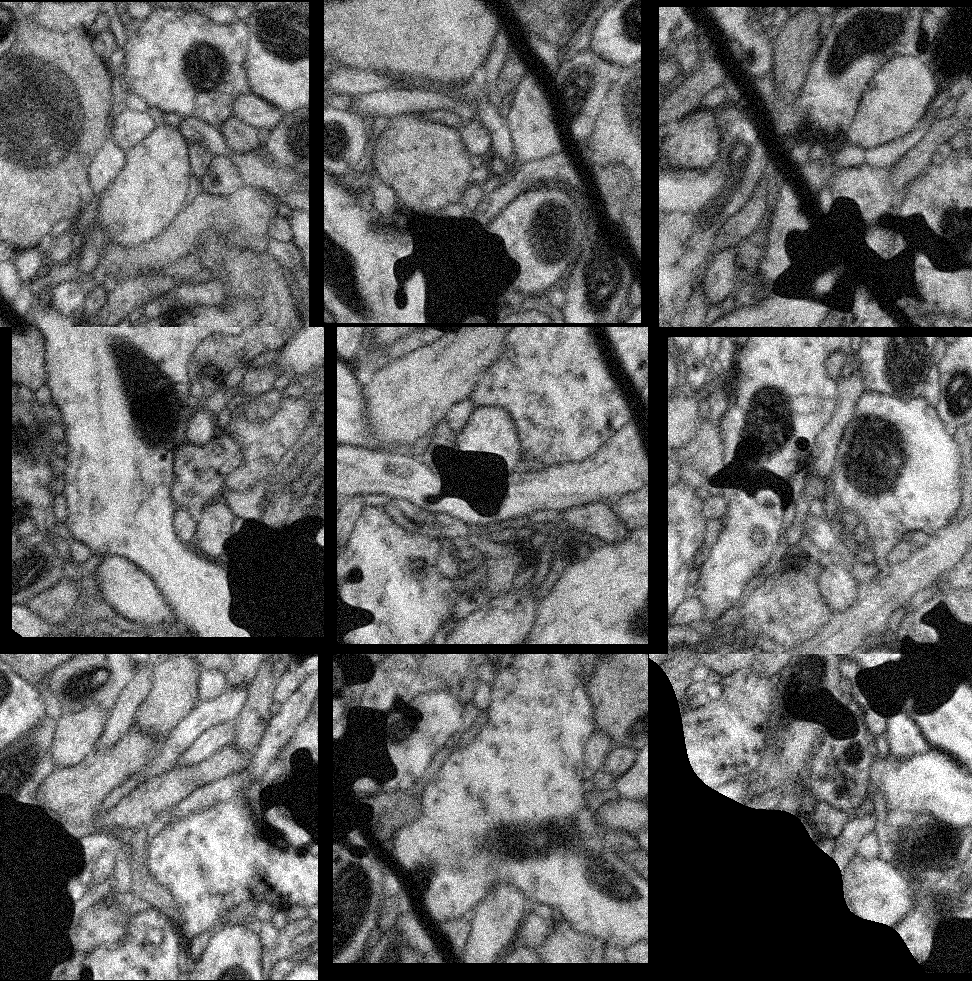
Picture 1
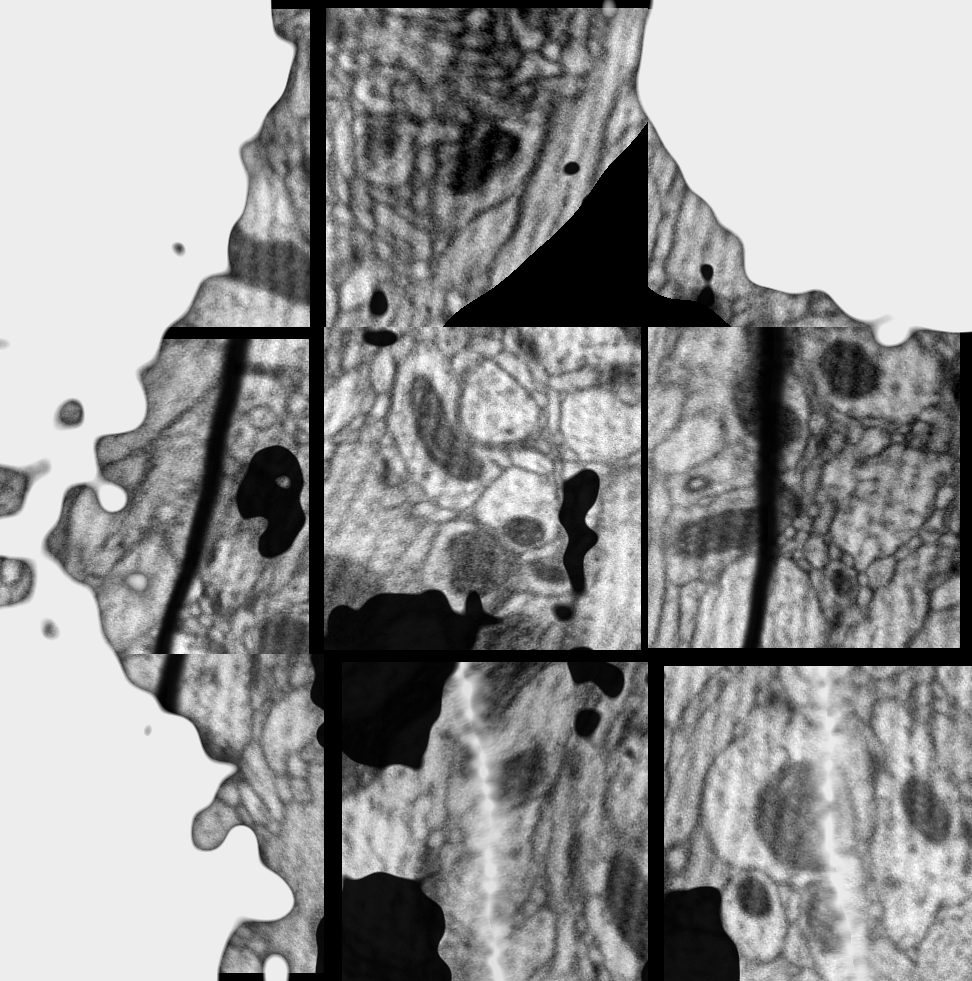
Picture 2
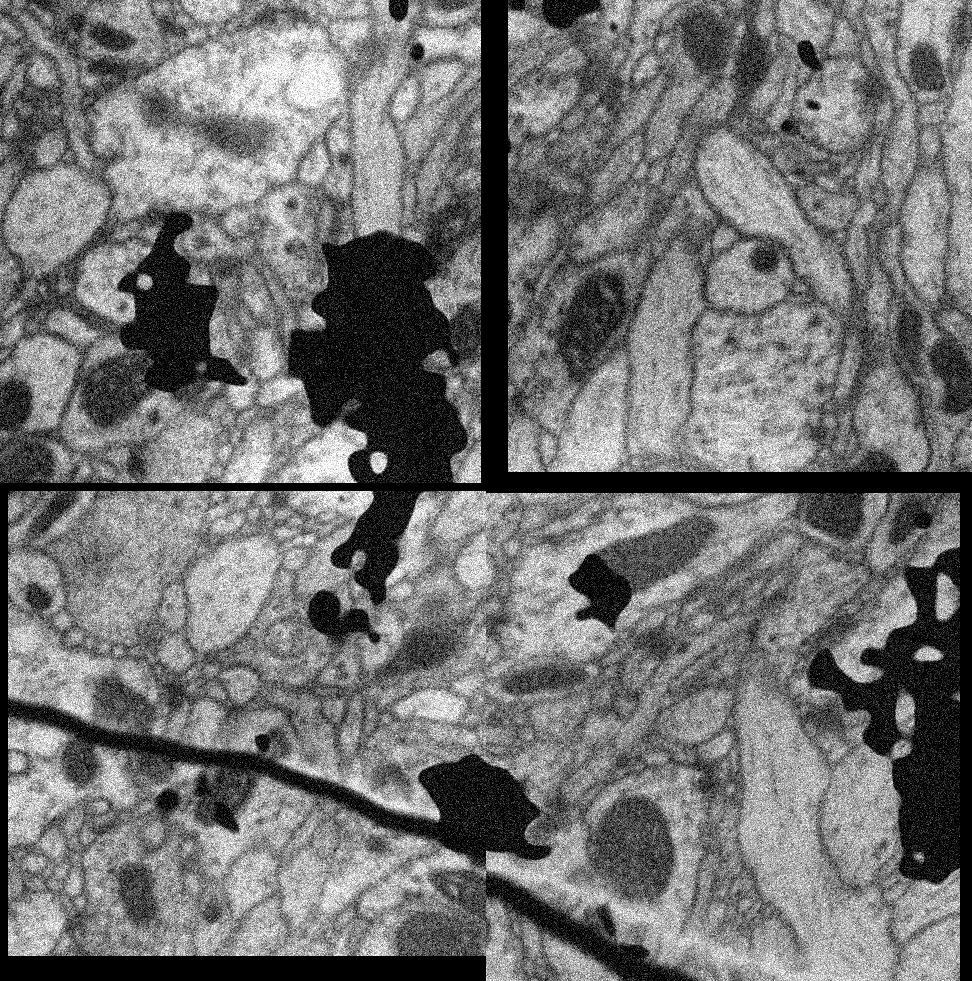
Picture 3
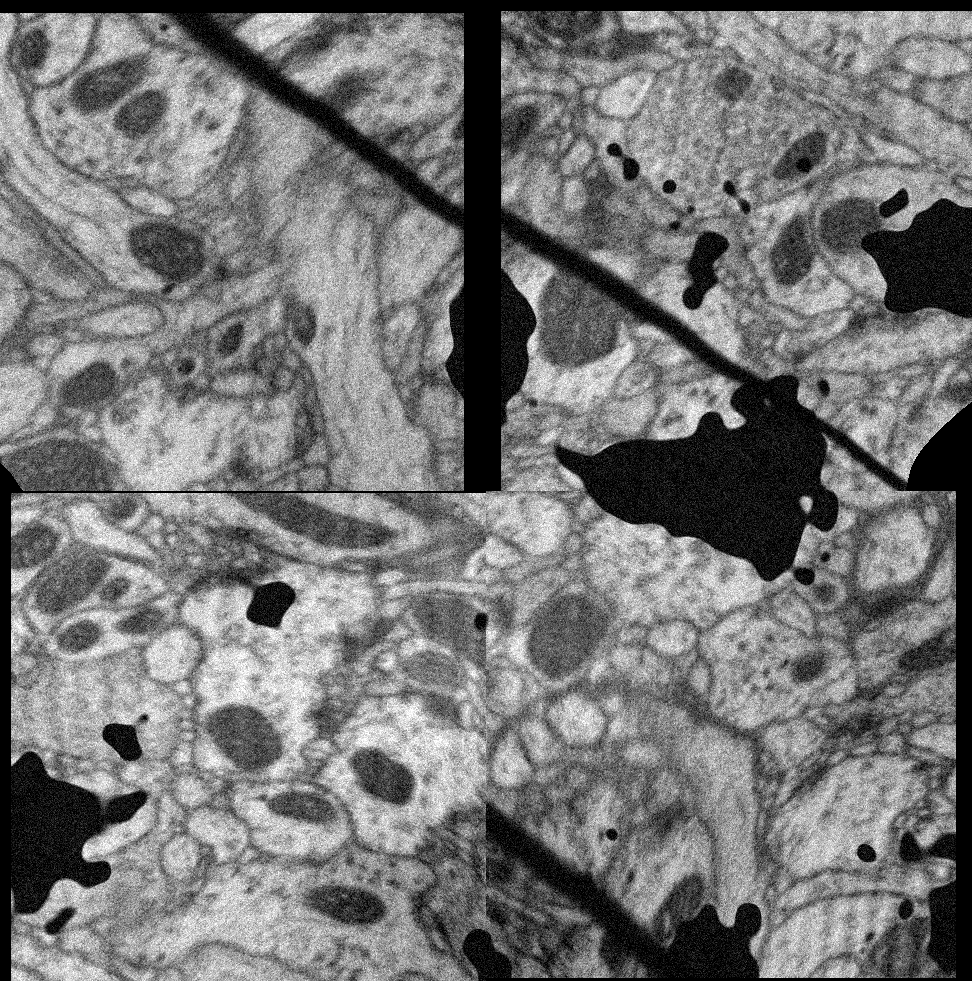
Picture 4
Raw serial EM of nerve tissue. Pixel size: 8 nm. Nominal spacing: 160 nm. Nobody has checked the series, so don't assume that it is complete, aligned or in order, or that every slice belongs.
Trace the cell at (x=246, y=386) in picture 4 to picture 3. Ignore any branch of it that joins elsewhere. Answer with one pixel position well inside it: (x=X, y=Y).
(x=941, y=370)

